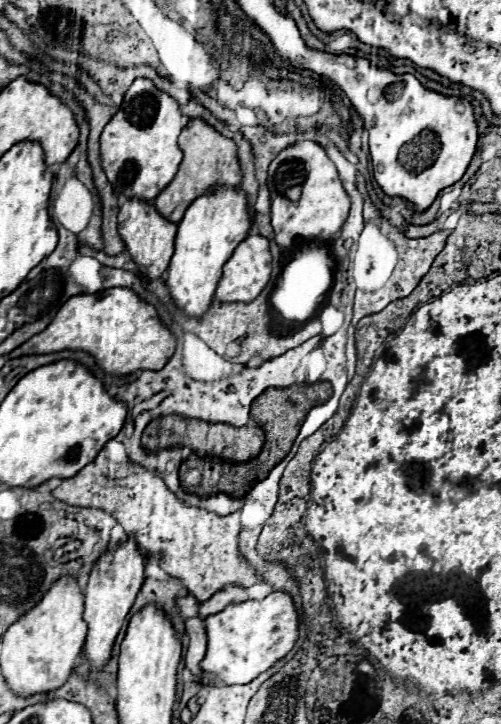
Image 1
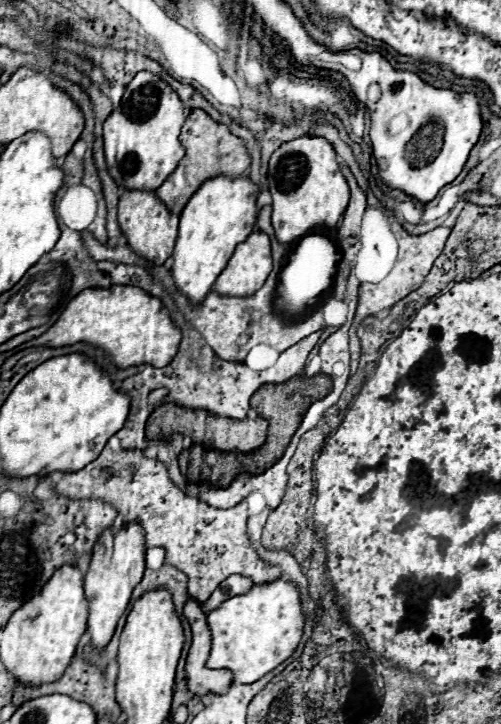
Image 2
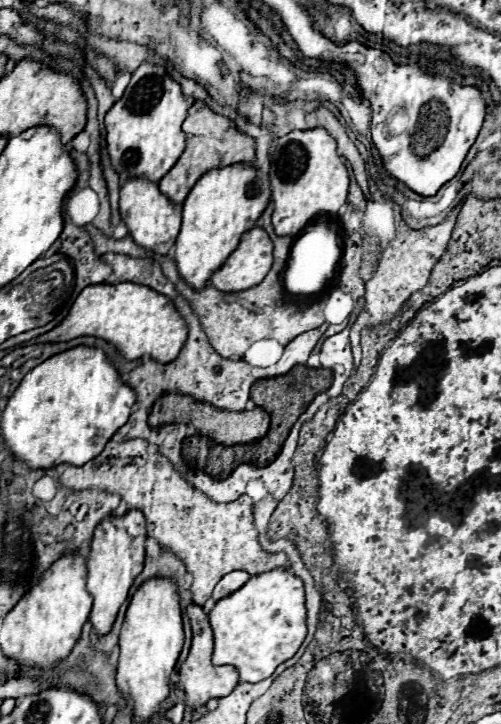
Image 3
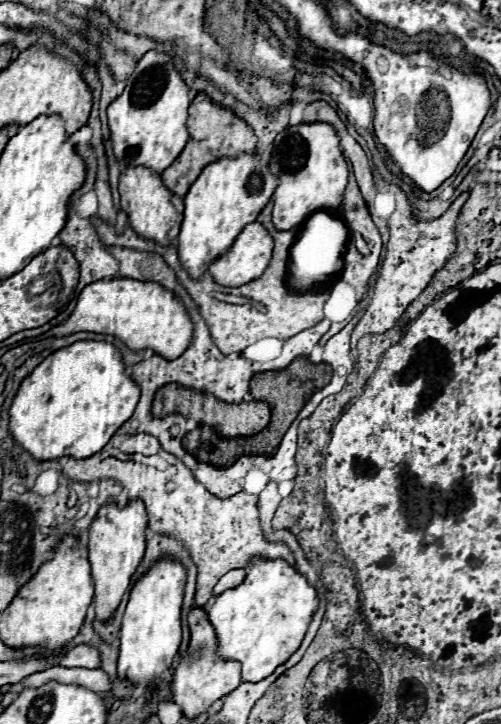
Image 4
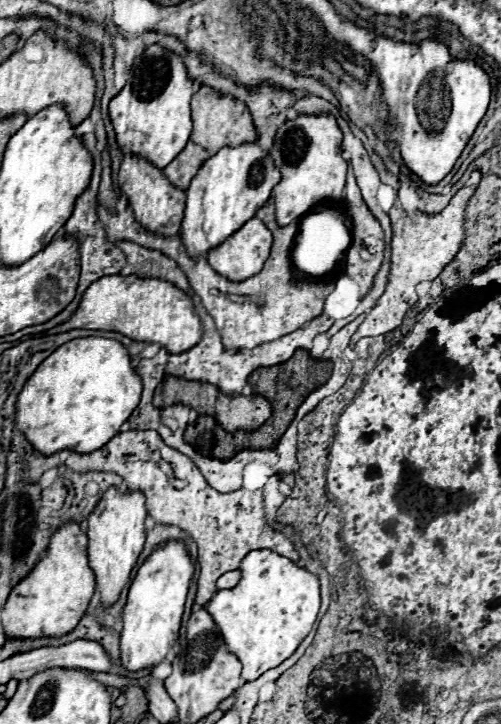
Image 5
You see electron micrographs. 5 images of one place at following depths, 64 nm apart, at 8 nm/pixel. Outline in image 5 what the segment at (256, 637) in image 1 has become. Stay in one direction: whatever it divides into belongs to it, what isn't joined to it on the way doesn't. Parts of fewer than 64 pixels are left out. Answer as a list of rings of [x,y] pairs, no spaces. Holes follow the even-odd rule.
[[[252,550],[250,554],[244,556],[240,570],[242,570],[240,582],[230,590],[216,592],[208,602],[206,610],[218,624],[228,652],[238,656],[238,660],[242,662],[242,678],[246,682],[252,682],[260,678],[264,672],[282,664],[286,658],[290,658],[298,648],[298,644],[308,636],[320,608],[320,586],[318,576],[306,572],[298,564],[270,550]]]

